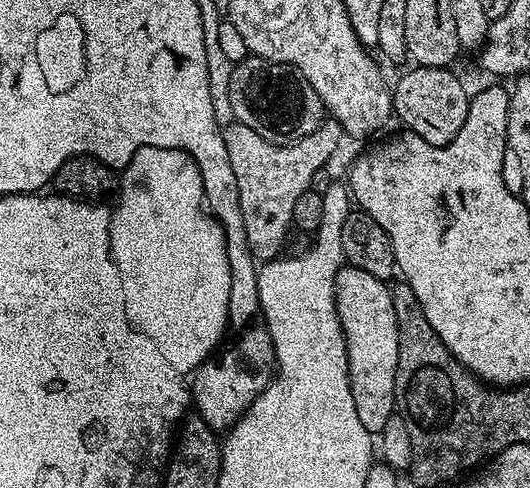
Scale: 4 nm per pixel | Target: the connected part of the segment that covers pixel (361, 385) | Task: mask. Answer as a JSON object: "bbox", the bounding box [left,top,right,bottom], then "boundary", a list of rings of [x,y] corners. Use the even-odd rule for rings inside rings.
{"bbox":[336,265,398,436],"boundary":[[[345,265],[336,277],[336,307],[346,340],[354,408],[358,408],[362,428],[376,436],[398,410],[398,320],[394,320],[392,291],[385,279],[370,276],[370,272],[362,272],[362,268]]]}

